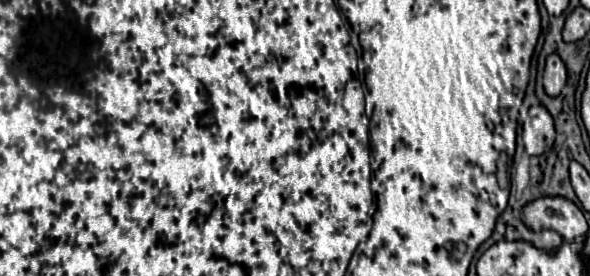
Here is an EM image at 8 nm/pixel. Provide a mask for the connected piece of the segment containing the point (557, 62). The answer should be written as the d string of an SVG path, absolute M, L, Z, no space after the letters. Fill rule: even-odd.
M550 54L546 58L544 68L544 90L548 96L558 96L566 84L566 66L558 54Z

